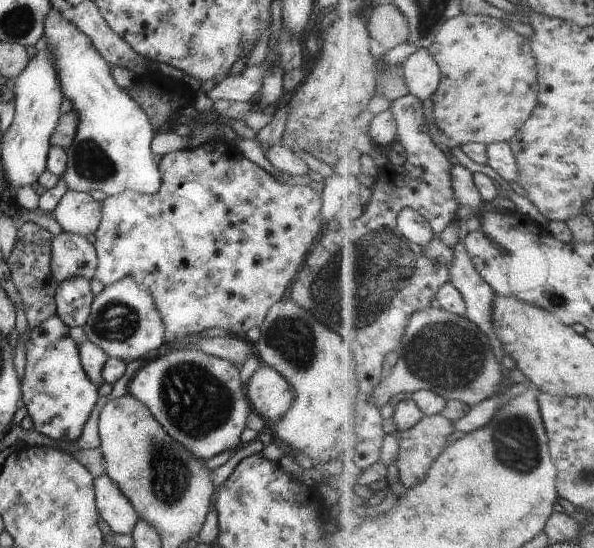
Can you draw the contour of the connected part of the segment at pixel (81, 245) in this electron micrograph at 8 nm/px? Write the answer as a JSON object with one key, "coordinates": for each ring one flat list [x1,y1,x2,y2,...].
{"coordinates":[[61,232,50,243,50,272,58,284,68,277,94,277,97,267,94,245,85,236]]}

